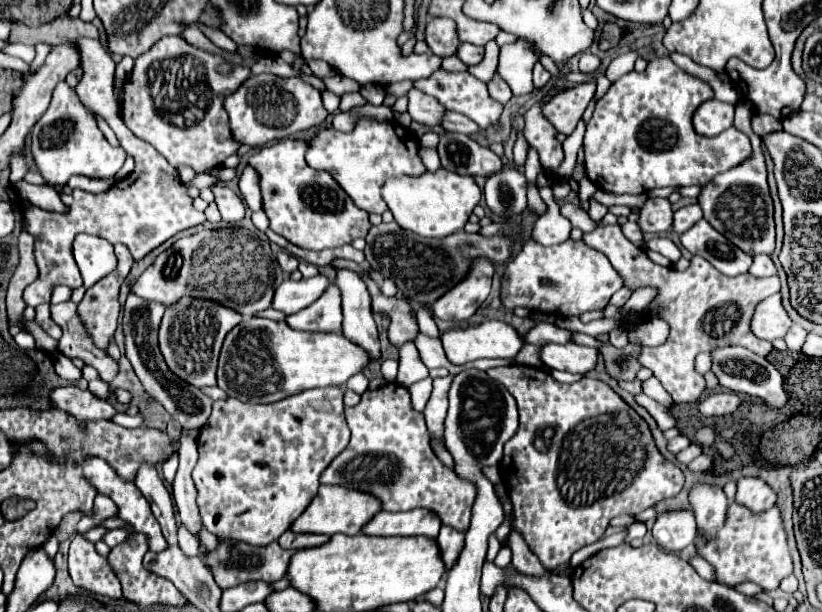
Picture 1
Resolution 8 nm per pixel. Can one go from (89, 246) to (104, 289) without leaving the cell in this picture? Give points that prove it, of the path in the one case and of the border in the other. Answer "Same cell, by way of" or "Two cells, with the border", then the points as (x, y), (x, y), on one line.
Two cells, with the border (85, 289), (89, 289), (94, 283), (97, 283), (102, 277), (105, 277), (115, 269), (117, 257), (114, 246)

